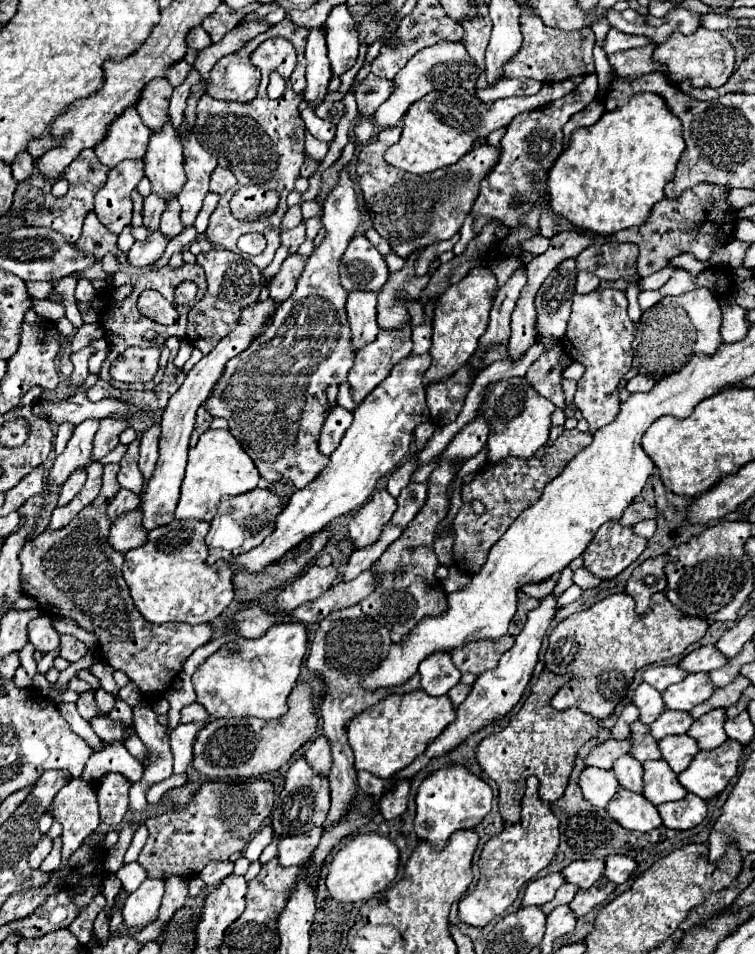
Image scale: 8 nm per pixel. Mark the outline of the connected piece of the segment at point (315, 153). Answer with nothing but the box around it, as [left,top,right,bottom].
[306,132,328,160]

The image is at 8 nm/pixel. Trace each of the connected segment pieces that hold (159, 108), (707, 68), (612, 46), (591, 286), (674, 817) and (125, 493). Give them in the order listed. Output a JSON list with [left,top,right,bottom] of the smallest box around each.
[[136,78,172,130],[654,28,734,88],[604,30,652,54],[576,272,600,294],[658,794,708,830],[106,488,140,520]]

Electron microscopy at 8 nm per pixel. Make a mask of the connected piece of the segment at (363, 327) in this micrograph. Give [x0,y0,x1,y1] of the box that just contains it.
[346,290,380,350]

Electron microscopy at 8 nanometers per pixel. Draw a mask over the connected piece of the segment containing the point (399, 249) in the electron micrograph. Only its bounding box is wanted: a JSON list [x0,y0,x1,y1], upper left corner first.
[358,126,500,258]

